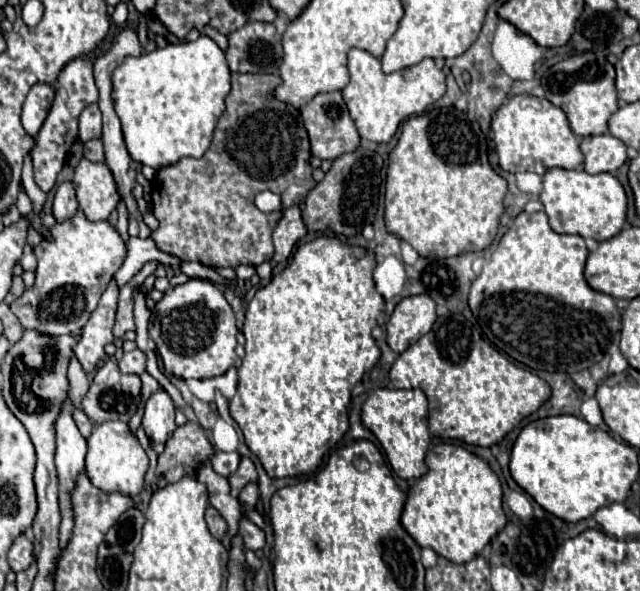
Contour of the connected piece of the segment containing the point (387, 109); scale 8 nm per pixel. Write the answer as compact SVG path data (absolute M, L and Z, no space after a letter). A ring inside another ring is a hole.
M350 49L348 71L350 83L342 89L344 103L360 137L374 143L388 143L402 121L424 113L426 107L438 101L446 91L446 75L434 65L432 59L422 59L418 65L384 75L380 69L380 59L362 49Z

